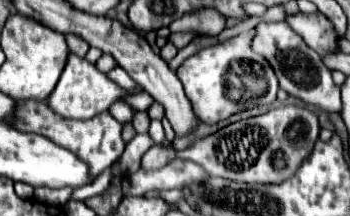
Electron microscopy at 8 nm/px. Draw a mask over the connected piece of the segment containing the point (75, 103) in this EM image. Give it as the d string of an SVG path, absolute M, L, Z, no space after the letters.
M69 53L67 57L67 65L61 73L61 79L57 83L57 87L53 89L53 93L49 95L49 103L53 107L53 111L61 113L63 117L69 117L69 119L87 119L87 117L93 117L105 109L109 109L115 101L121 101L123 97L129 97L129 95L140 92L142 88L138 86L132 93L119 87L117 83L113 83L107 75L103 75L93 63L89 63L87 59L83 57L77 57L75 53Z

